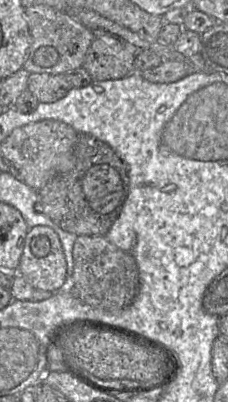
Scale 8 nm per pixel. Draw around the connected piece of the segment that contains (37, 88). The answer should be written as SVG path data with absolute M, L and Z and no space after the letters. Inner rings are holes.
M30 74L27 90L39 103L53 103L64 98L72 88L67 75Z

